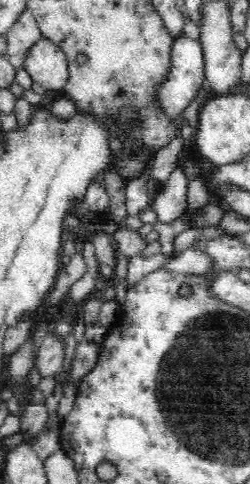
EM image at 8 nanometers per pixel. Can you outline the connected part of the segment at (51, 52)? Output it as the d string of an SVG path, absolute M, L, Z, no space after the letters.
M45 37L30 48L23 69L34 83L48 90L61 90L69 80L67 55Z

